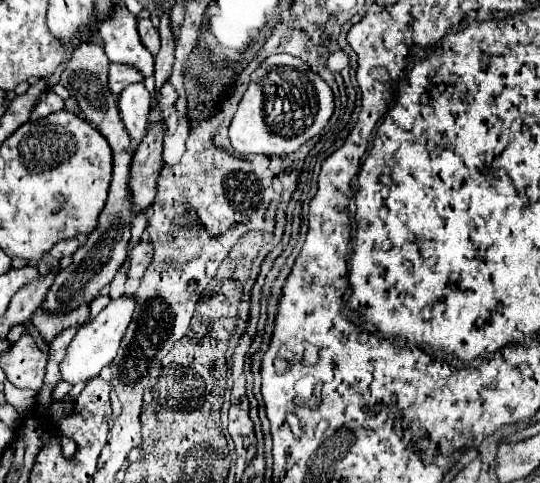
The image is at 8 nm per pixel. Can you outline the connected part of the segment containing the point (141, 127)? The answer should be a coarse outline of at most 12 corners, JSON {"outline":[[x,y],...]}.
{"outline":[[143,83],[127,85],[117,99],[121,119],[141,143],[151,113]]}

